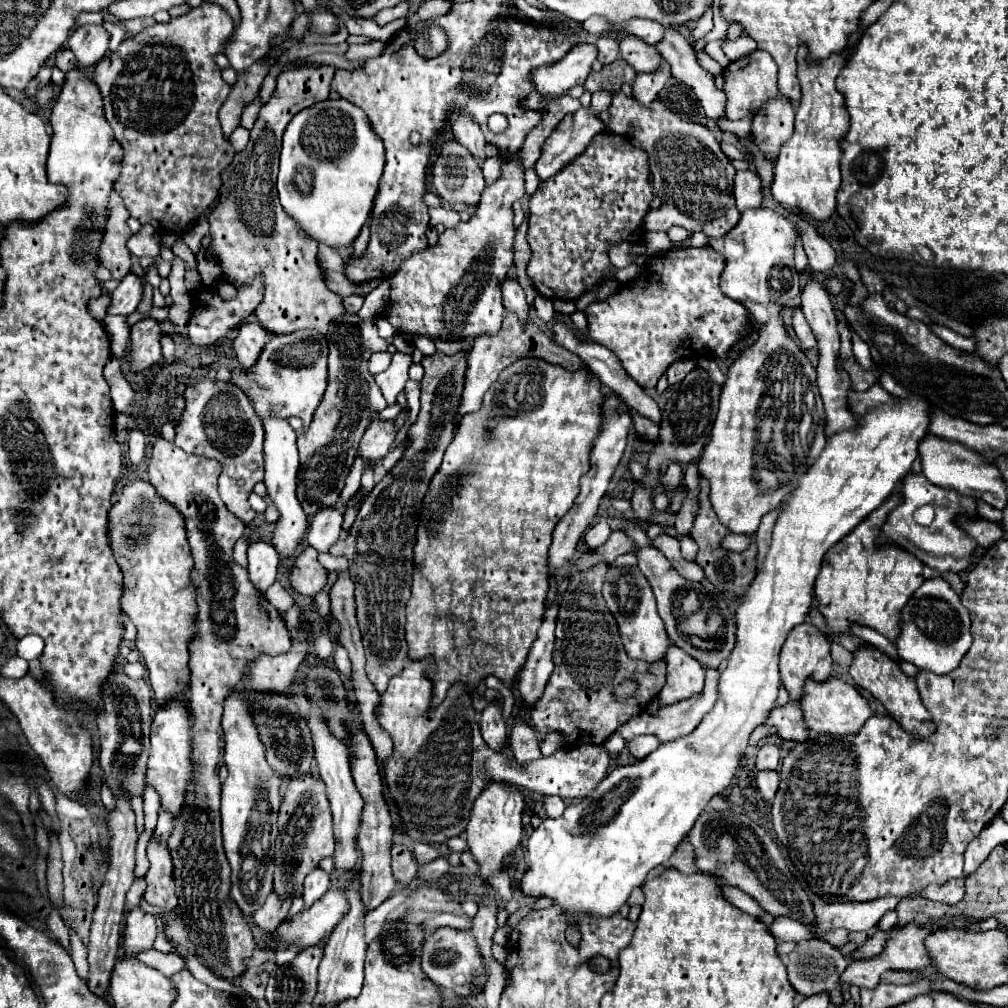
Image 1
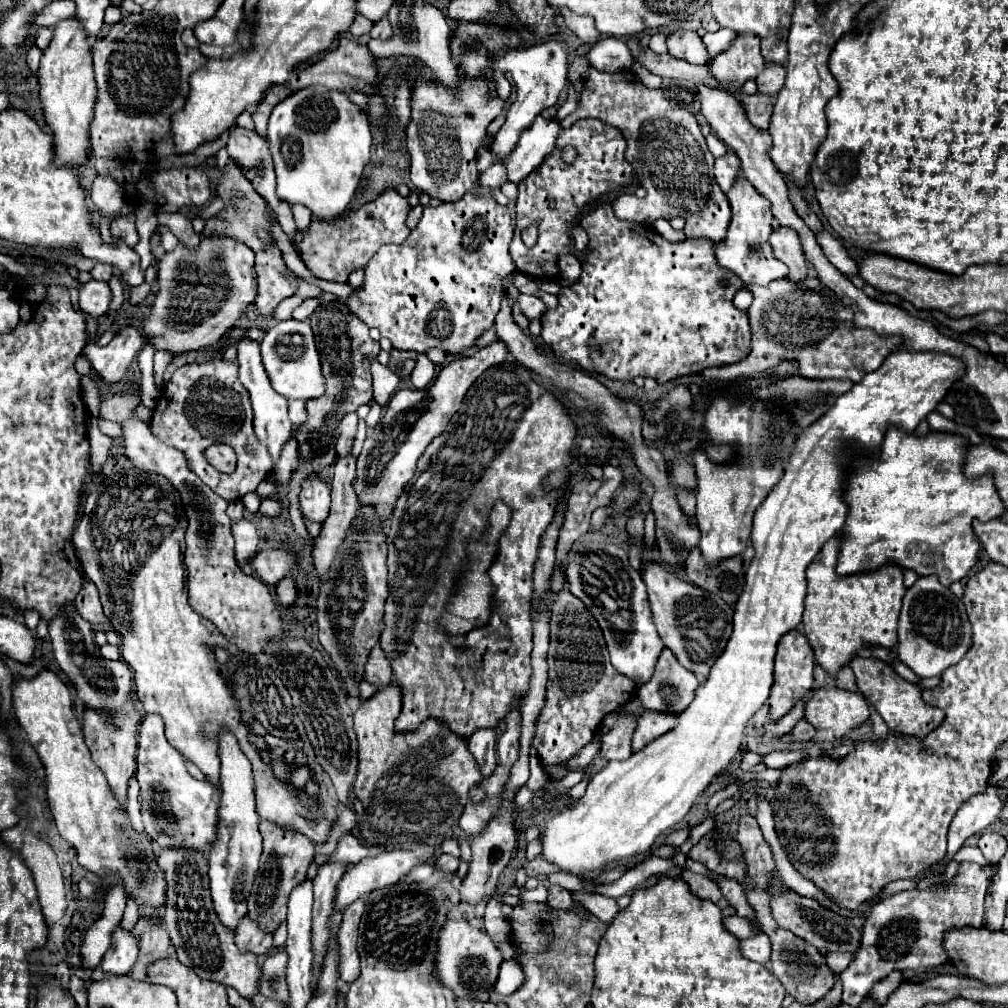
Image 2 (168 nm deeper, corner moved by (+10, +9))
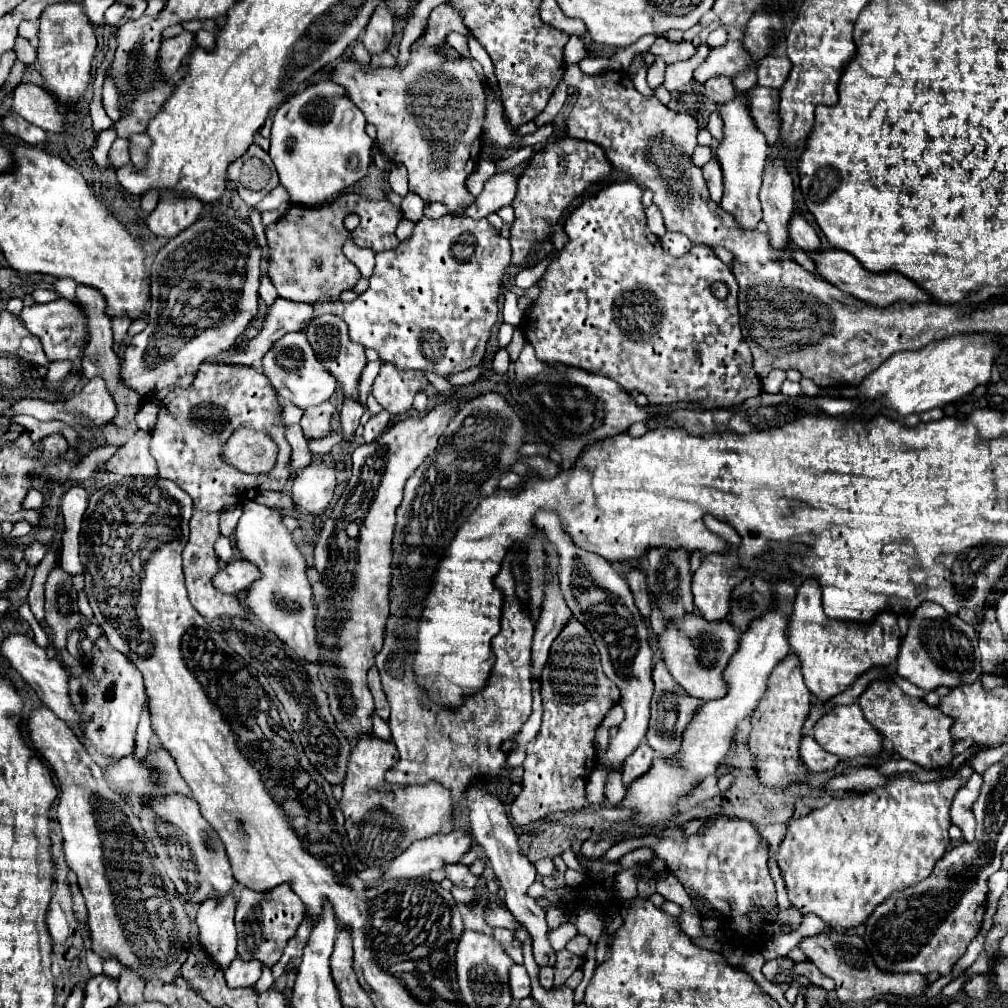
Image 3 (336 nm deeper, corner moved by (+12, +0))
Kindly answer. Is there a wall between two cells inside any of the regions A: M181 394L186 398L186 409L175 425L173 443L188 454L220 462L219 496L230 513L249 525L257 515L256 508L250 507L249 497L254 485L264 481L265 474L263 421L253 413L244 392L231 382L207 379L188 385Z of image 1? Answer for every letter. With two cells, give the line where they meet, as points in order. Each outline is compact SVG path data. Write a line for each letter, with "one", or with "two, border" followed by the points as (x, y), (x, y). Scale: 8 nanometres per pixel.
A: one

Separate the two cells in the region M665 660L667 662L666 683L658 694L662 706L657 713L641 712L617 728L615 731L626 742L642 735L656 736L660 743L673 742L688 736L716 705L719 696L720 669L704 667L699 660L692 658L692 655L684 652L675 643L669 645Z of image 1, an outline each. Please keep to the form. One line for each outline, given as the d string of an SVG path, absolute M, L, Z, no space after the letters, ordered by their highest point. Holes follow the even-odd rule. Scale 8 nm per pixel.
M671 643L666 651L667 662L666 683L658 694L662 706L681 702L701 693L705 683L705 667L692 655L684 652L675 643Z
M705 667L705 683L701 693L695 694L690 698L685 698L681 702L675 702L667 706L661 706L657 713L650 714L648 711L641 712L635 715L632 719L624 722L617 730L615 730L626 742L642 735L653 735L660 740L660 743L673 742L678 738L688 736L700 722L703 721L704 716L712 710L718 700L718 684L721 671L716 668Z

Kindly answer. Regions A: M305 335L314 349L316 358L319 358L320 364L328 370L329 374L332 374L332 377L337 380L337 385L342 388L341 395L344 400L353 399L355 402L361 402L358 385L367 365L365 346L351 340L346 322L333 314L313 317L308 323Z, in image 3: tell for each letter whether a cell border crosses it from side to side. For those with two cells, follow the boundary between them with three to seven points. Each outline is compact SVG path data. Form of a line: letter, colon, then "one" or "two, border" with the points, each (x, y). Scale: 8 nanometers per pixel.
A: one

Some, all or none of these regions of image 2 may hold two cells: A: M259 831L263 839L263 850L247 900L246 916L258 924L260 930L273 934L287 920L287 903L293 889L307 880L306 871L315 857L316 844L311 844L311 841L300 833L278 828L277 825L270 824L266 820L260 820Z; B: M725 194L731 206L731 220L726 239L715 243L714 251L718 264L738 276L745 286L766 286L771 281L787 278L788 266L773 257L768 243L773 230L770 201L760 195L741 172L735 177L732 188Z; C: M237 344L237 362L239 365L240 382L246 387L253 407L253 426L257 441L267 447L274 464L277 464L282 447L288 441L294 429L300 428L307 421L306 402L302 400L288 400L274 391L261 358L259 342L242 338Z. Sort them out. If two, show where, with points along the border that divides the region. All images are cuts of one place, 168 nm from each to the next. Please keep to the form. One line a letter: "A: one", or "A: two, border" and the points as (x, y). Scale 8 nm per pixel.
A: one
B: one
C: two, border (289, 400), (287, 406), (288, 417), (294, 428)

